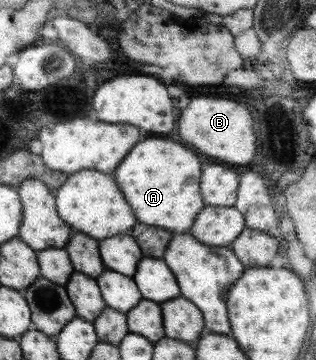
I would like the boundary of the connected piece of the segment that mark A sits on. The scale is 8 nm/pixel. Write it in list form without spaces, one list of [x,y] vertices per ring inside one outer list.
[[[150,137],[136,143],[132,155],[119,164],[120,167],[113,174],[124,200],[132,203],[138,223],[156,225],[176,233],[187,234],[186,231],[191,230],[196,213],[204,207],[198,193],[198,177],[203,171],[200,159],[192,151],[178,143]]]

